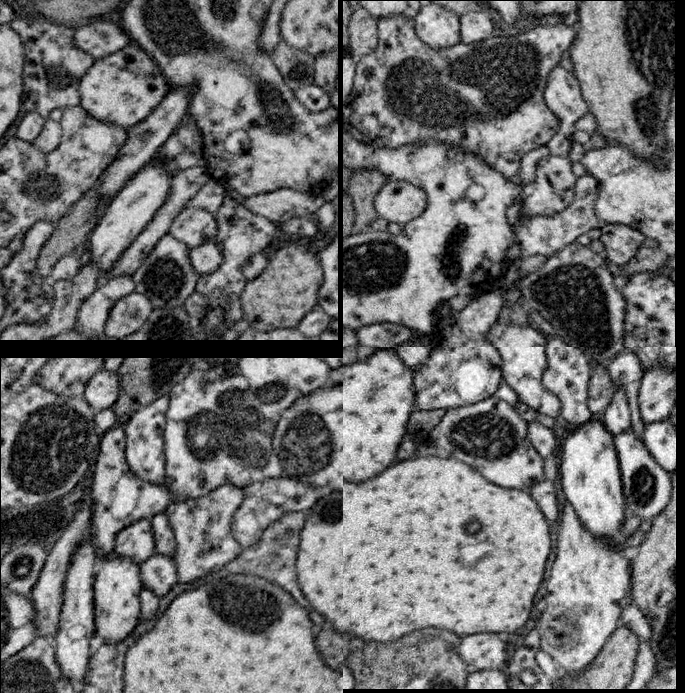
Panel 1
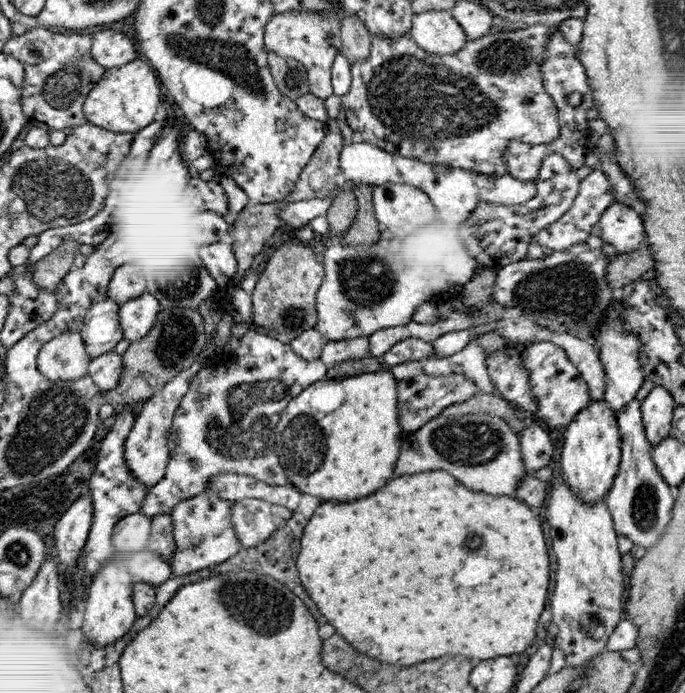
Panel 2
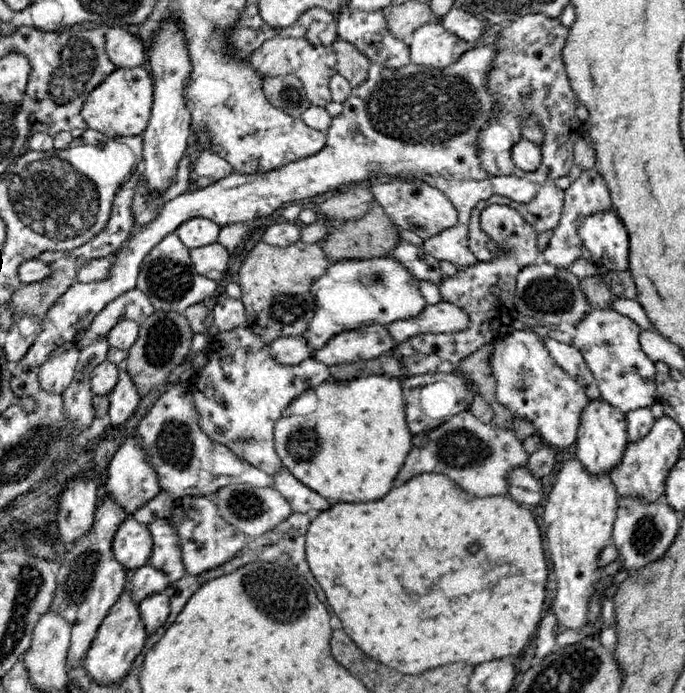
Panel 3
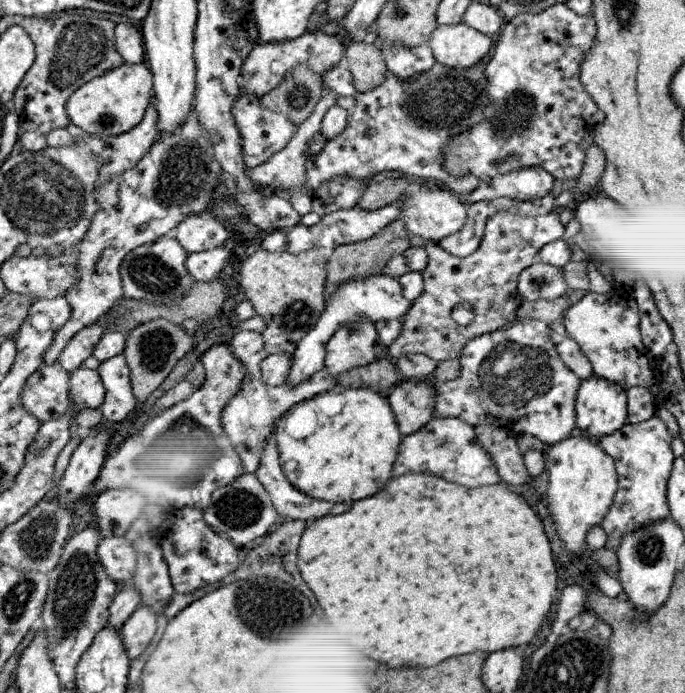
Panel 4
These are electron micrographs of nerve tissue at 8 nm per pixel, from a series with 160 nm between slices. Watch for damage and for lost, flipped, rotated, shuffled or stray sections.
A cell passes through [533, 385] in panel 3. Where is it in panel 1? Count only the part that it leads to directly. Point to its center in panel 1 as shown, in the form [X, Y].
[570, 371]

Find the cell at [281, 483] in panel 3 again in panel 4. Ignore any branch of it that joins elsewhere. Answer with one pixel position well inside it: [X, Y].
[293, 505]

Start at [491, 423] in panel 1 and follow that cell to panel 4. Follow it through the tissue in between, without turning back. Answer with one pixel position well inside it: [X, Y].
[450, 448]

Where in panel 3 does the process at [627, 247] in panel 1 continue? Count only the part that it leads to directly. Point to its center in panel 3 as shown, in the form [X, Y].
[605, 239]

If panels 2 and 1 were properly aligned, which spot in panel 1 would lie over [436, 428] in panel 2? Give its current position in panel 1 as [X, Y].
[444, 422]

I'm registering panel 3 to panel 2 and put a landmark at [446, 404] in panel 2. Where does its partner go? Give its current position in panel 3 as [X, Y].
[465, 404]

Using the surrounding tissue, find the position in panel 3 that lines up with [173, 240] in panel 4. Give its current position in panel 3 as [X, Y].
[171, 235]

